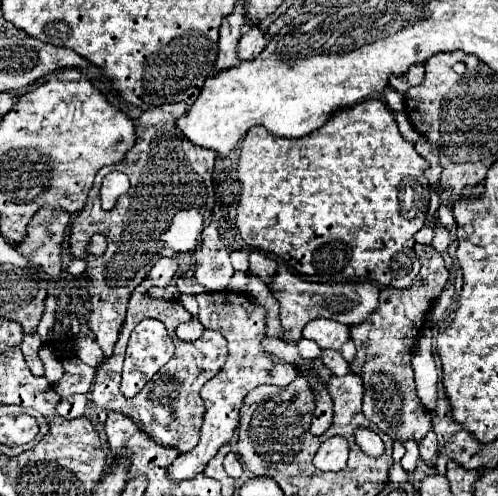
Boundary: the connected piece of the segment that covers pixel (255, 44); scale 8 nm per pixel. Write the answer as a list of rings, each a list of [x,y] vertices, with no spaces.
[[[252,26],[240,38],[240,44],[238,44],[238,56],[240,56],[240,60],[252,60],[252,58],[256,58],[264,50],[264,46],[268,44],[266,38],[268,36],[258,26]]]

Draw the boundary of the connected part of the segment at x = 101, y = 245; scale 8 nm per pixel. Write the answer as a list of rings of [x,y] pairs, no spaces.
[[[96,234],[96,236],[92,236],[92,240],[90,240],[90,248],[88,248],[88,252],[90,254],[96,254],[96,256],[100,256],[100,254],[104,254],[104,250],[107,248],[107,239],[102,236],[102,234]]]

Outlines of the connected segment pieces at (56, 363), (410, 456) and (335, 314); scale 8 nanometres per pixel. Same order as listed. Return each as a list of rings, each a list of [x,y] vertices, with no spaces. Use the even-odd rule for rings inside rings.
[[[44,348],[44,350],[40,350],[42,354],[42,362],[44,362],[44,366],[46,366],[46,378],[50,380],[50,384],[56,384],[56,380],[60,380],[64,374],[64,370],[62,370],[62,362],[58,360],[58,358],[54,358],[54,354],[48,350],[48,348]]]
[[[410,440],[404,446],[406,446],[406,454],[404,454],[404,458],[402,458],[400,464],[404,466],[404,470],[412,472],[416,468],[416,462],[418,462],[418,444],[414,440]]]
[[[278,266],[274,280],[270,282],[270,290],[280,302],[280,320],[284,334],[282,338],[288,342],[298,342],[302,328],[314,318],[330,318],[342,324],[360,324],[372,310],[378,306],[380,288],[374,282],[346,282],[346,284],[328,284],[328,282],[306,282],[292,274],[286,266]]]

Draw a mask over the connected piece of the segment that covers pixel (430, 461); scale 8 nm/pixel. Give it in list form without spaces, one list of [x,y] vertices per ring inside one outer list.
[[[428,430],[428,434],[420,440],[420,458],[422,458],[428,466],[434,466],[436,456],[438,456],[438,440],[436,440],[434,430]]]

